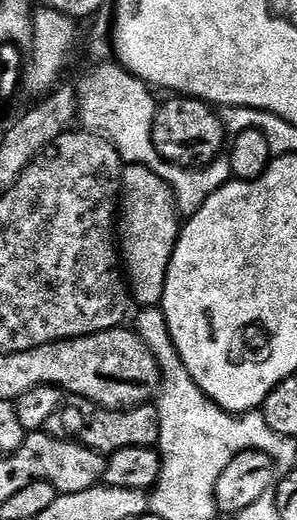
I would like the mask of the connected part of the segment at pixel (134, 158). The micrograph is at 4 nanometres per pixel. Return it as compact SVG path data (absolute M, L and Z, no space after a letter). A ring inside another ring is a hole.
M102 62L92 69L76 84L75 94L78 97L77 119L87 133L101 134L116 147L118 155L125 165L146 166L160 180L172 188L178 205L179 215L189 216L202 207L204 200L212 196L225 182L231 181L229 157L220 156L212 164L201 166L198 170L182 170L164 162L152 144L152 124L159 103L152 93L153 89L145 82L130 74L121 65L114 62Z

